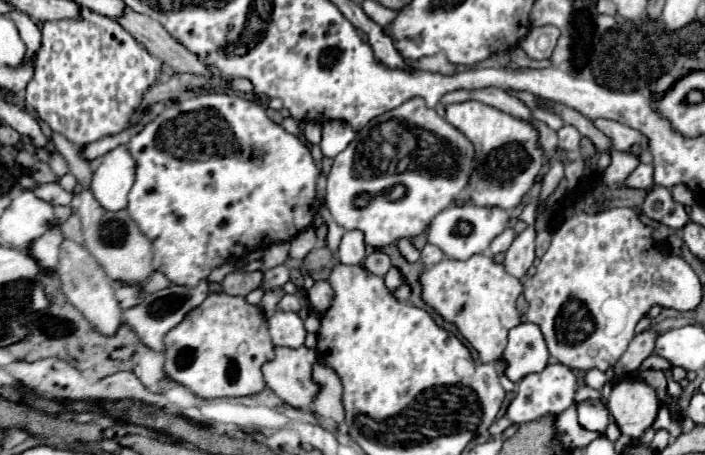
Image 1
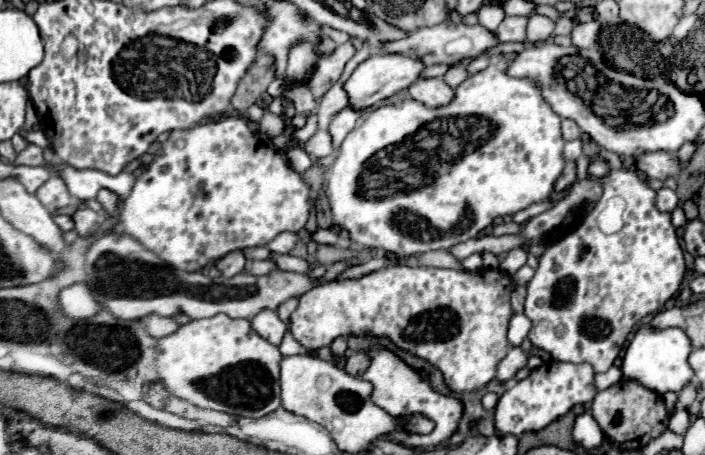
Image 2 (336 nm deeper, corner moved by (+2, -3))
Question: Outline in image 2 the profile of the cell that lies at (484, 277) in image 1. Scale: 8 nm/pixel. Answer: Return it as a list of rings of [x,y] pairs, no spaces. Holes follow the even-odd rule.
[[[388,266],[380,272],[372,272],[360,280],[332,280],[320,288],[312,288],[298,300],[298,308],[288,320],[288,330],[294,340],[306,350],[318,350],[330,346],[336,336],[348,334],[372,334],[388,336],[398,348],[408,350],[420,358],[430,360],[444,374],[446,386],[454,392],[478,390],[488,384],[496,374],[496,364],[506,356],[510,344],[506,338],[508,322],[512,318],[510,294],[514,280],[502,270],[442,270],[442,268],[410,268]]]

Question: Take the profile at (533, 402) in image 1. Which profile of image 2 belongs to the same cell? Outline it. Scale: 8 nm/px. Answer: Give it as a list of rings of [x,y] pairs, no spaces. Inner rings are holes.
[[[544,362],[540,368],[532,370],[528,378],[520,380],[514,388],[504,392],[504,396],[496,404],[496,430],[498,434],[514,434],[536,432],[564,416],[572,406],[592,402],[596,396],[594,388],[594,368],[590,364],[564,364],[564,362]]]

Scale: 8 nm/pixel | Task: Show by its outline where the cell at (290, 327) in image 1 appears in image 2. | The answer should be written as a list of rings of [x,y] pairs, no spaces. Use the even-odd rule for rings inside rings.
[[[262,310],[258,316],[254,316],[252,320],[252,328],[262,336],[266,338],[268,342],[272,342],[274,346],[280,346],[284,334],[288,332],[288,326],[286,322],[280,320],[280,316],[272,310]]]

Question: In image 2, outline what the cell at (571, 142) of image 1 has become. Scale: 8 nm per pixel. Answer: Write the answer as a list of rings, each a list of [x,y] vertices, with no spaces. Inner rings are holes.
[[[562,120],[562,136],[564,136],[566,142],[570,142],[570,140],[580,138],[580,136],[582,136],[582,130],[578,128],[576,122],[572,122],[572,120]]]

